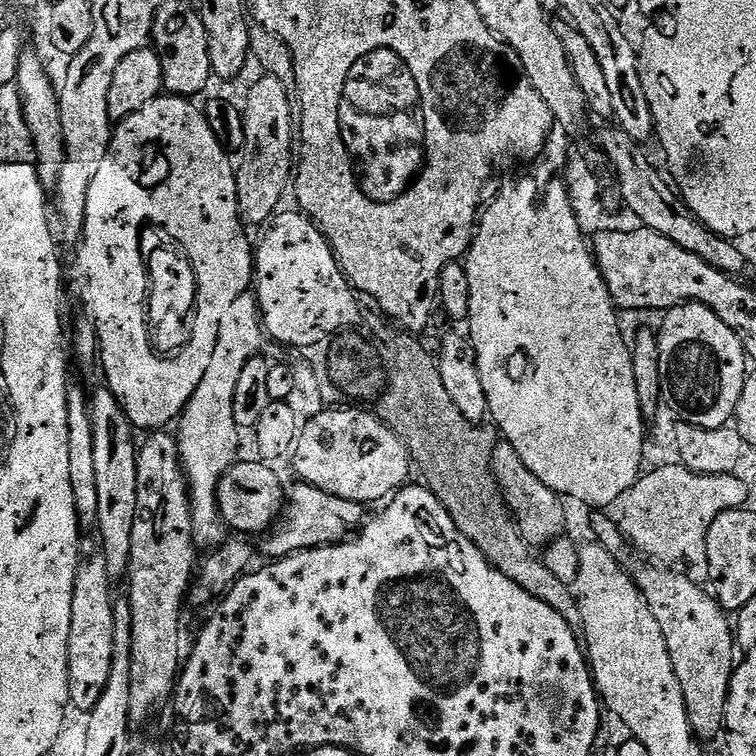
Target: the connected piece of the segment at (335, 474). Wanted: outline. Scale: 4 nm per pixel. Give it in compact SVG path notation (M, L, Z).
M360 406L332 411L336 412L318 413L301 427L292 451L297 477L336 497L363 504L391 497L399 491L409 481L412 463L408 448L396 432Z

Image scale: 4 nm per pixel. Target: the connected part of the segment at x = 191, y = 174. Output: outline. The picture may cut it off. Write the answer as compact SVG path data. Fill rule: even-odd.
M161 94L152 100L142 110L130 114L124 120L115 125L112 133L112 145L108 148L106 158L102 158L102 166L98 166L98 174L94 174L94 182L90 182L90 194L86 198L86 222L84 223L84 239L78 245L80 251L80 264L84 267L84 276L88 279L88 304L90 315L96 321L96 333L100 339L100 350L98 353L99 363L104 364L104 376L106 387L114 394L114 398L120 400L122 410L126 418L130 418L137 429L164 430L168 423L175 421L183 413L184 407L192 401L194 390L198 382L202 382L206 369L214 358L214 346L218 346L218 330L222 330L222 318L226 318L230 305L238 299L243 292L249 291L254 284L254 244L248 241L246 225L240 221L238 210L238 194L236 193L236 173L233 161L229 153L219 144L218 138L210 128L210 123L199 107L195 108L191 99L171 94ZM141 220L156 220L161 224L169 225L171 232L179 236L182 244L168 242L168 246L160 246L158 254L152 256L154 264L154 282L144 286L144 276L140 272L140 256L137 256L136 230ZM142 304L150 304L150 316L154 320L152 332L152 346L156 356L148 352L148 340L144 340L144 307Z

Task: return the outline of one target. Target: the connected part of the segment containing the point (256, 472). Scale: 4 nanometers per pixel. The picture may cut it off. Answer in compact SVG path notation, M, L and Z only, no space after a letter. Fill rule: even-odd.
M241 459L226 470L226 474L218 482L218 506L220 519L224 521L233 533L248 534L244 532L260 532L264 534L280 518L286 503L285 485L280 485L280 476L275 467L261 462L259 459Z

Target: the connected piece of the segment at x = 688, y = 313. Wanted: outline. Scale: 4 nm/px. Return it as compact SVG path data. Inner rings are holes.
M680 304L663 313L664 321L658 327L660 342L660 373L662 374L662 400L680 415L685 424L693 424L706 430L723 428L736 415L736 407L742 395L745 376L750 371L750 361L744 355L740 339L710 310L701 304Z

